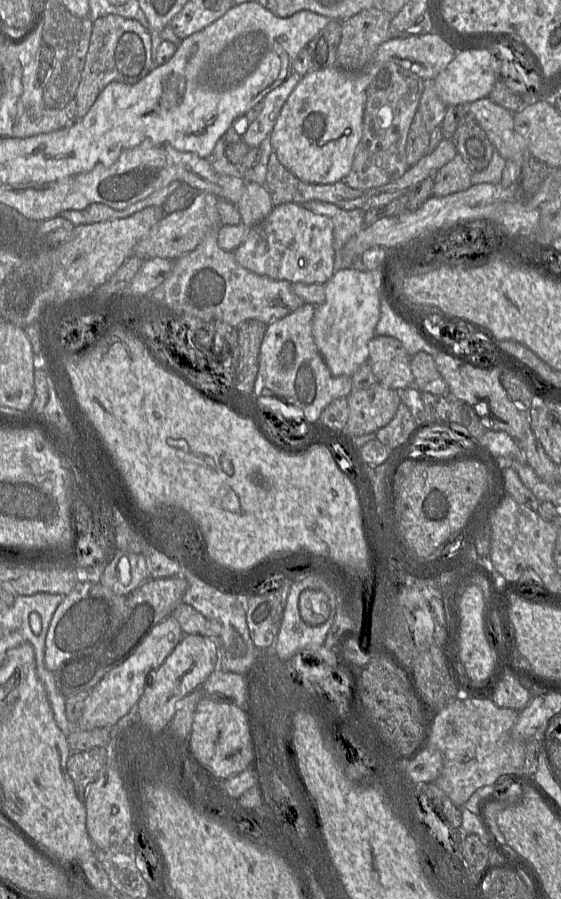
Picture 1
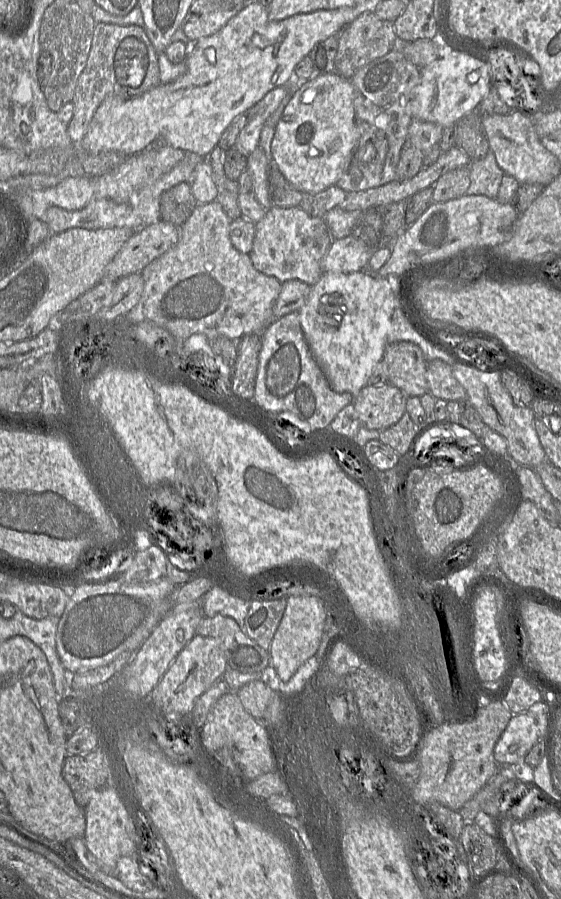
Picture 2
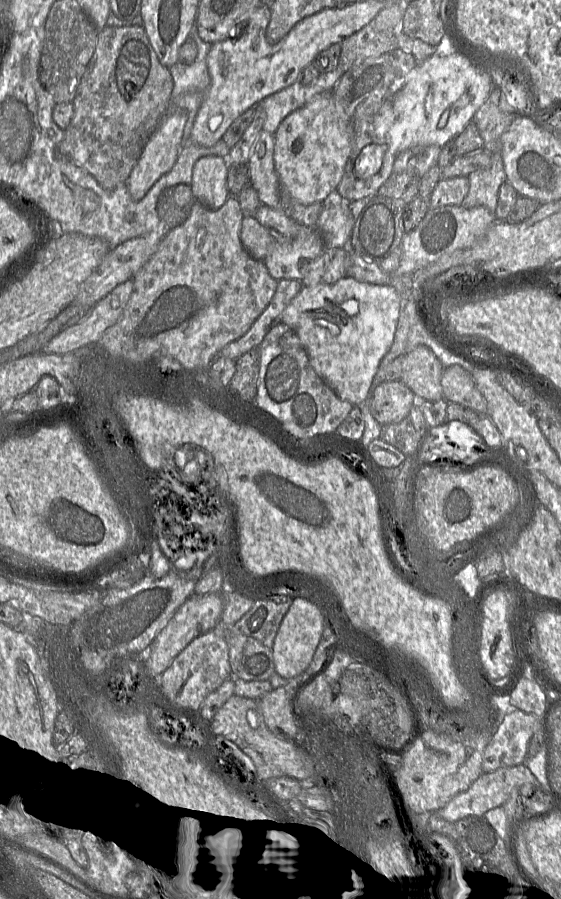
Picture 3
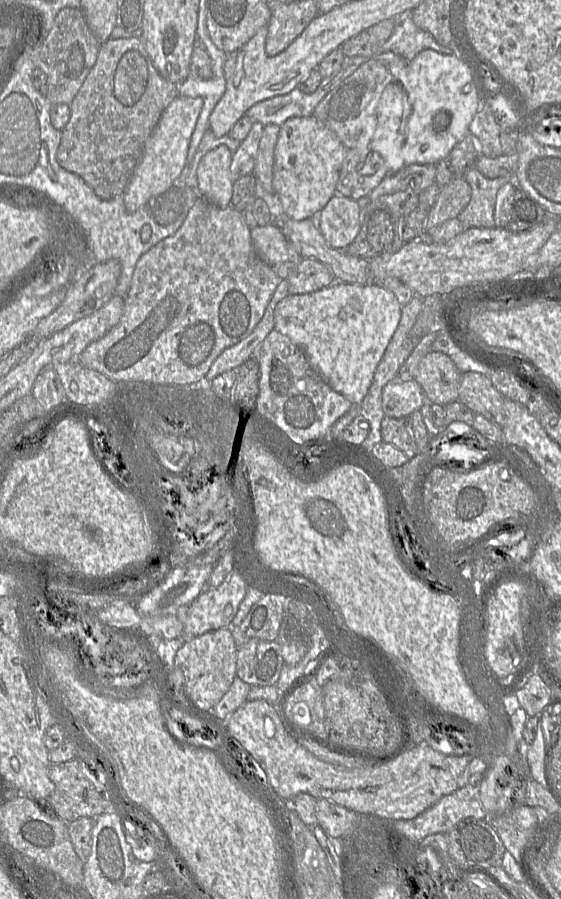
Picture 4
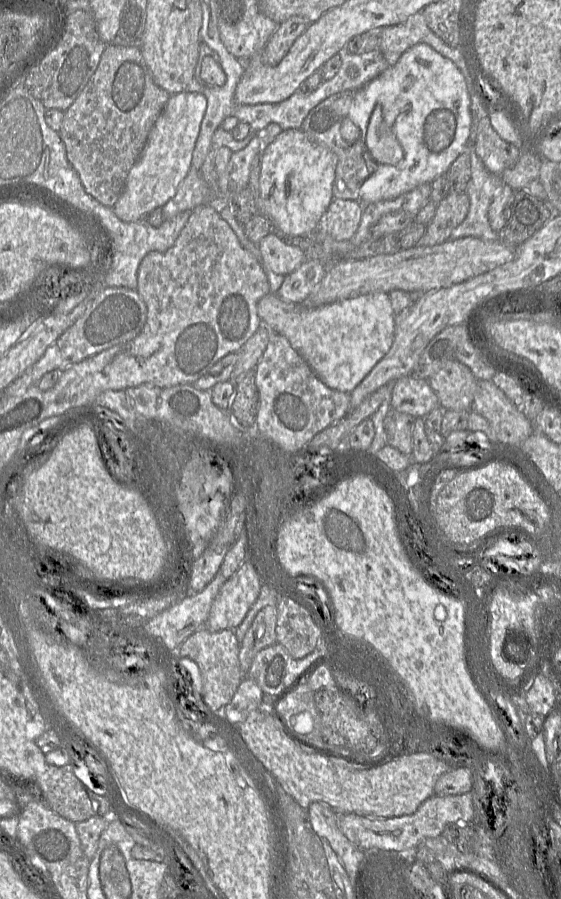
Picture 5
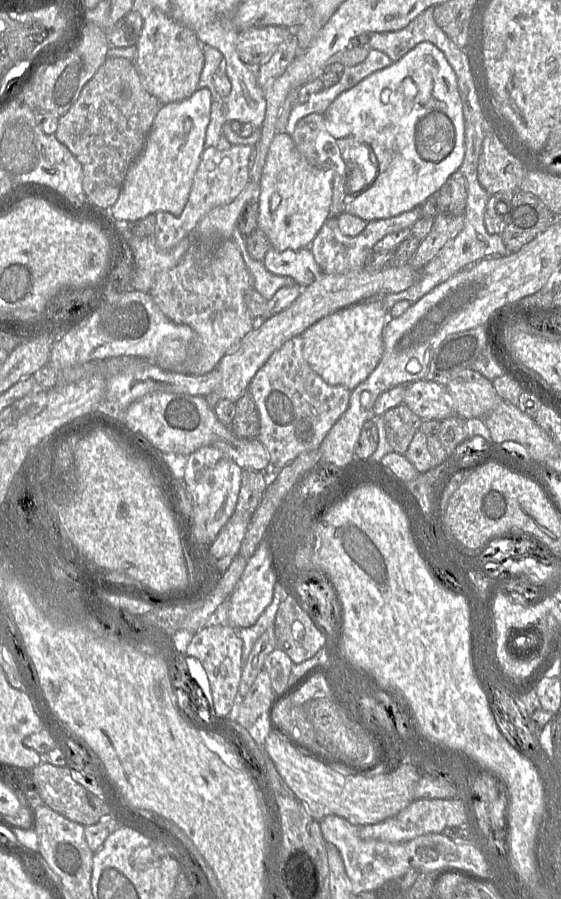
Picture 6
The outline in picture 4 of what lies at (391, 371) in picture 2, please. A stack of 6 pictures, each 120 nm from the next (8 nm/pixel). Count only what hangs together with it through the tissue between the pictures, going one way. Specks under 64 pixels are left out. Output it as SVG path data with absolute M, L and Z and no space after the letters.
M432 351L420 360L414 380L422 388L427 402L445 406L458 400L461 374L447 355L438 351Z

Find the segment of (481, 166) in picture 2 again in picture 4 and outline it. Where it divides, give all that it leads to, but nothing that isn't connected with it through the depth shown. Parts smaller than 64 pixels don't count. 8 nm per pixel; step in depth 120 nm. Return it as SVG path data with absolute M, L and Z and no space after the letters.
M474 166L466 170L463 178L471 187L470 201L457 217L464 226L464 230L495 227L494 208L497 192L503 185L513 181L513 179L490 179Z

